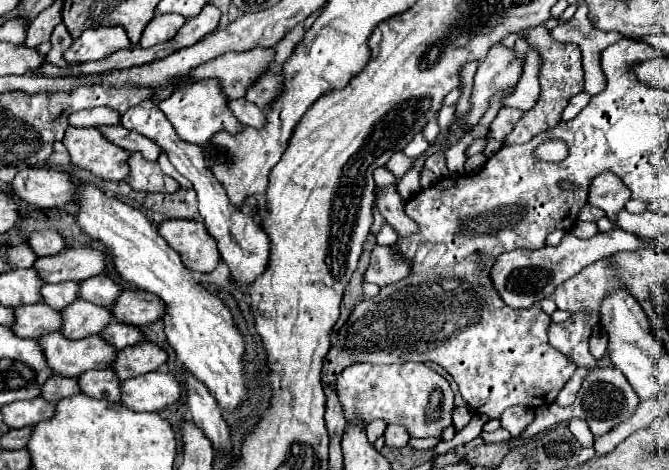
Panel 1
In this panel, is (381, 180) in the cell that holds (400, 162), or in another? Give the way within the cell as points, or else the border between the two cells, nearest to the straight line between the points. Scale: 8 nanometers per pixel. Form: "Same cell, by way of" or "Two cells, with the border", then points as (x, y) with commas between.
Two cells, with the border (386, 166), (390, 169), (392, 173), (394, 173), (398, 180)

